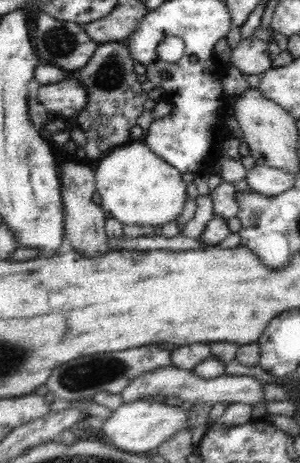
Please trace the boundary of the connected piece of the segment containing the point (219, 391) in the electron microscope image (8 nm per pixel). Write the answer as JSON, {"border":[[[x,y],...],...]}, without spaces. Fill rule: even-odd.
{"border":[[[177,367],[157,368],[151,372],[145,372],[141,376],[135,376],[127,386],[123,388],[119,394],[123,398],[124,403],[135,402],[136,400],[145,399],[149,395],[162,394],[163,396],[177,396],[185,404],[217,404],[217,402],[228,402],[235,404],[243,402],[243,404],[251,404],[255,406],[257,402],[266,403],[265,395],[263,395],[263,387],[261,382],[254,376],[246,375],[227,375],[222,374],[214,379],[205,379],[195,375],[193,371],[181,370]]]}

